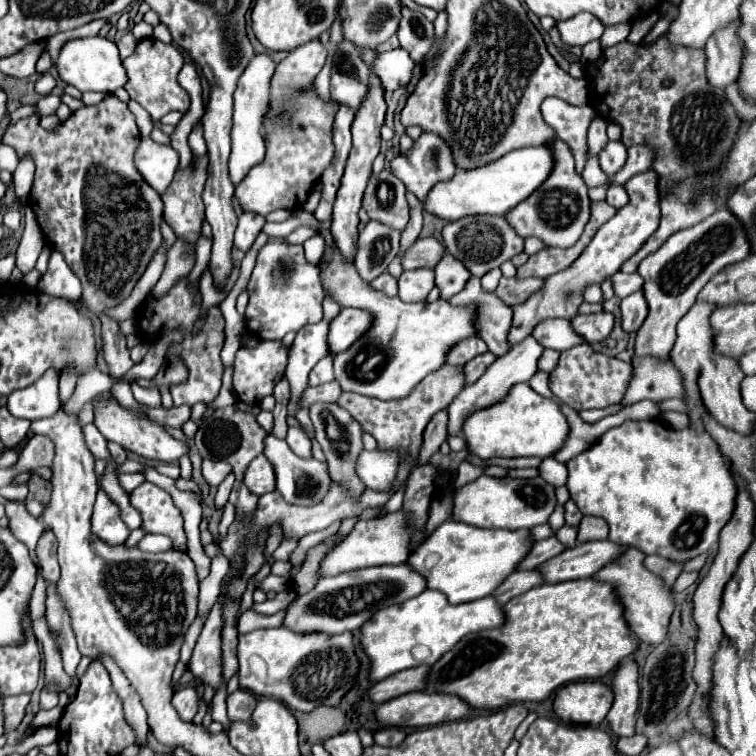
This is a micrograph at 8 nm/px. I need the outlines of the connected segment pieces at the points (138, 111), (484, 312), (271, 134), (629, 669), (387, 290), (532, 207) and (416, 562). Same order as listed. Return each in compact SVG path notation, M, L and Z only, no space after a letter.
M129 101L129 109L131 109L131 113L133 113L135 119L137 119L137 125L139 125L141 135L143 135L143 137L149 137L151 131L153 131L153 127L155 127L151 115L149 115L139 103L135 103L135 101Z
M471 277L465 289L449 299L451 305L469 305L473 303L477 307L475 323L477 323L477 335L487 343L489 351L495 357L503 357L507 353L507 331L511 329L511 317L513 311L509 305L505 305L495 293L485 293L481 289L479 277Z
M315 85L299 89L285 101L285 115L277 115L271 107L267 107L263 119L263 139L265 139L265 159L255 165L243 183L237 185L235 195L243 207L243 211L267 215L275 209L297 211L307 201L315 183L321 179L323 171L331 165L335 155L333 147L333 121L335 111L339 111L339 103L333 99L321 99Z
M633 659L619 663L613 673L611 689L615 693L615 701L611 711L607 713L607 721L611 723L613 735L627 737L635 733L635 711L639 707L639 667Z
M387 271L383 275L379 275L375 281L371 281L371 287L375 287L377 291L383 291L385 295L397 295L397 279L391 277Z
M551 139L551 143L545 145L551 147L551 153L555 155L555 169L551 169L551 175L547 177L547 181L543 181L541 187L537 187L523 203L507 211L507 215L503 217L507 217L507 223L511 223L511 227L523 239L537 237L547 247L573 247L573 243L581 237L587 219L591 217L587 185L575 171L575 159L571 155L571 149L567 149L567 143L563 143L561 139Z
M461 521L441 523L417 549L407 565L425 577L427 589L441 591L449 603L467 603L491 595L491 591L517 567L531 547L529 531L479 529Z

